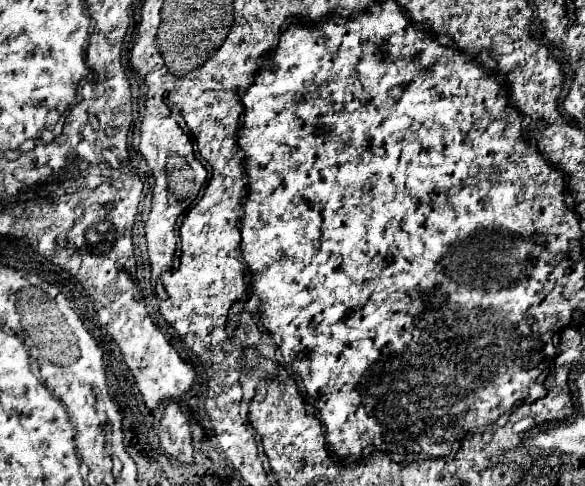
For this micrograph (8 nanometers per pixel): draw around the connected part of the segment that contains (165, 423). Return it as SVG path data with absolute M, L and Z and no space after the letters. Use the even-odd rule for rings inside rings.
M170 401L164 407L164 417L160 421L158 435L160 435L160 445L168 455L172 455L174 459L178 459L182 463L194 463L190 425L188 425L188 419L184 417L182 409L178 407L178 403Z

